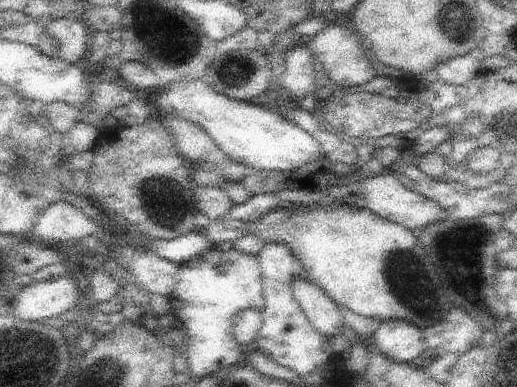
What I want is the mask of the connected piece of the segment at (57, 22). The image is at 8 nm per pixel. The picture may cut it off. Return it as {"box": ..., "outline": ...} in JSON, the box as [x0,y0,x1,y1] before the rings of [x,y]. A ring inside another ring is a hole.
{"box":[46,17,92,64],"outline":[[[61,17],[46,22],[47,32],[55,39],[59,57],[75,64],[88,55],[89,40],[92,37],[88,26],[81,19]]]}

